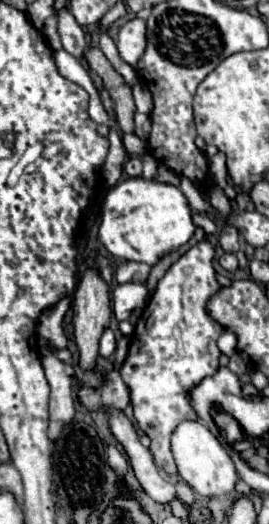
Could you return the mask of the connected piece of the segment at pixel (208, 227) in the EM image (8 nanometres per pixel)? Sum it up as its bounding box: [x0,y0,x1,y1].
[192,212,216,234]

